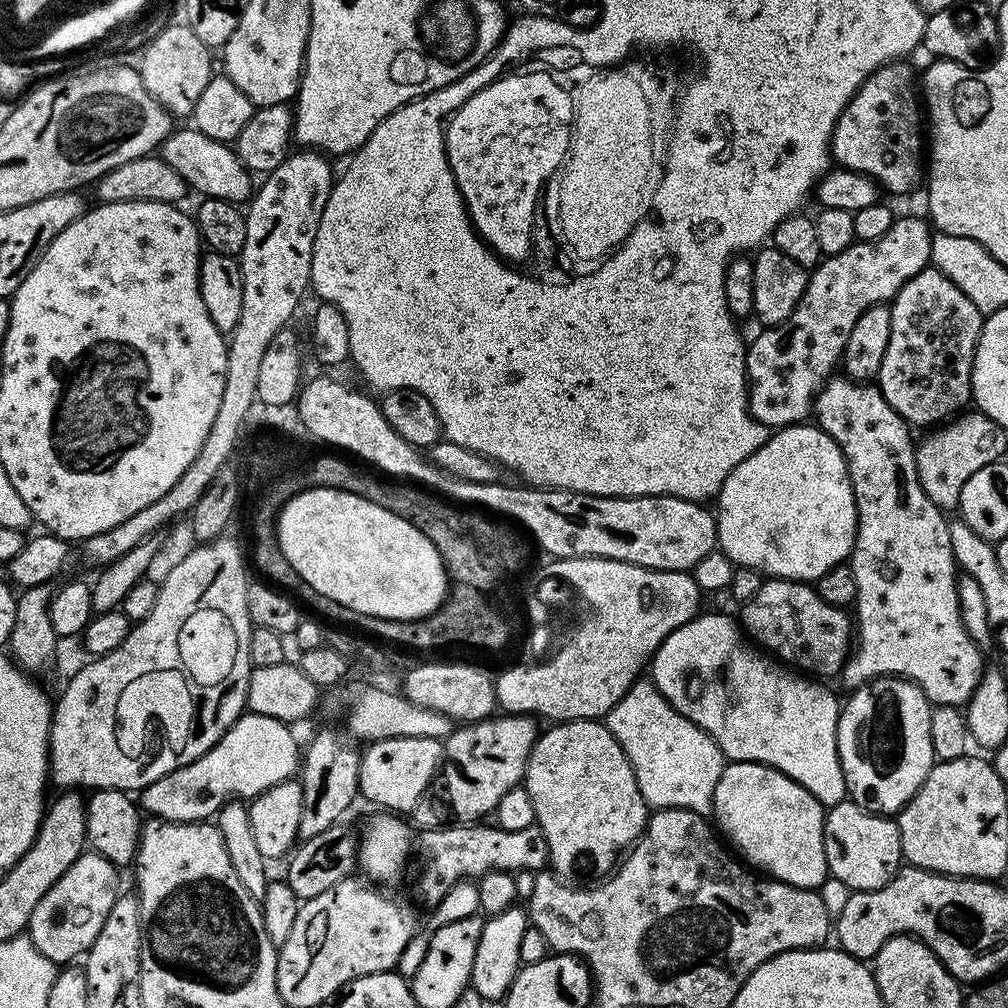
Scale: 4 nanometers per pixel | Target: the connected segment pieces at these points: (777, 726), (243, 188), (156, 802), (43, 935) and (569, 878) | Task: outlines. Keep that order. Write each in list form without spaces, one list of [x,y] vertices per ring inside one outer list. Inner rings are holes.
[[[704,615],[688,620],[658,646],[650,661],[650,679],[656,689],[678,714],[700,727],[729,761],[748,761],[776,768],[801,784],[825,809],[845,803],[848,791],[836,741],[841,701],[836,701],[835,694],[824,685],[827,683],[797,674],[753,647],[733,617],[731,620],[728,616]]]
[[[195,126],[187,127],[177,127],[172,131],[160,145],[158,155],[174,166],[178,174],[182,174],[193,193],[204,192],[200,194],[214,200],[228,200],[231,204],[243,205],[254,192],[253,173],[245,168],[225,141],[206,138],[206,134],[199,132]]]
[[[257,712],[241,715],[205,756],[158,778],[158,782],[143,789],[138,796],[143,811],[149,817],[175,824],[208,822],[222,805],[235,800],[251,801],[253,796],[270,790],[270,786],[293,779],[297,775],[302,752],[299,747],[296,749],[292,731],[282,721],[260,716]]]
[[[86,850],[76,859],[74,866],[70,866],[70,870],[66,870],[66,874],[62,874],[62,878],[58,878],[46,894],[42,894],[42,902],[34,906],[34,914],[30,914],[26,929],[26,934],[40,954],[46,955],[57,966],[64,966],[73,963],[76,955],[87,953],[102,930],[102,922],[106,922],[106,914],[110,914],[110,906],[114,906],[121,891],[116,875],[116,865],[98,853]]]
[[[569,720],[553,723],[549,728],[552,728],[549,732],[541,731],[537,735],[522,781],[522,787],[534,802],[536,824],[546,838],[548,864],[551,871],[565,882],[584,882],[587,876],[603,878],[615,869],[622,853],[644,833],[650,805],[642,798],[636,771],[607,723],[600,720]]]

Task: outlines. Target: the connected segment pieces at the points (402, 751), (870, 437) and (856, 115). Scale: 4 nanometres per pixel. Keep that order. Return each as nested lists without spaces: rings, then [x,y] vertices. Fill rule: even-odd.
[[[390,738],[389,740],[377,740],[363,749],[360,758],[360,791],[361,797],[365,796],[375,807],[397,814],[408,814],[421,807],[420,799],[424,791],[432,784],[432,779],[437,779],[444,762],[444,746],[441,741],[434,738]]]
[[[843,374],[833,375],[824,383],[820,393],[814,401],[815,423],[831,438],[842,450],[844,460],[848,464],[848,481],[852,483],[854,490],[854,502],[856,503],[856,545],[852,547],[850,567],[856,583],[856,602],[854,605],[854,647],[840,671],[838,680],[848,687],[848,690],[860,688],[879,676],[900,676],[904,680],[911,680],[924,692],[926,699],[933,705],[954,704],[957,706],[967,705],[975,688],[980,684],[980,677],[986,669],[984,656],[980,648],[968,637],[968,628],[964,625],[964,616],[960,613],[960,592],[956,589],[956,576],[958,577],[958,565],[954,545],[950,542],[950,520],[946,512],[934,504],[923,492],[918,480],[916,469],[916,448],[910,433],[910,426],[886,402],[886,398],[880,392],[879,387],[872,382],[857,382],[849,380]]]
[[[893,62],[884,64],[870,78],[866,78],[866,82],[852,96],[852,101],[842,110],[842,114],[838,118],[838,122],[832,131],[832,139],[830,141],[830,156],[833,161],[841,168],[848,168],[852,172],[860,172],[863,176],[869,176],[872,180],[880,185],[885,193],[888,192],[912,192],[916,187],[921,187],[922,173],[926,168],[926,140],[920,137],[920,128],[922,132],[922,104],[918,99],[918,80],[912,77],[912,68],[908,62]]]

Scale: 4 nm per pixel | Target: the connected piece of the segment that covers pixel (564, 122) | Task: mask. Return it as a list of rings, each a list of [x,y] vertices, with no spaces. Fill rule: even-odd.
[[[547,71],[512,75],[516,74],[505,74],[496,80],[496,88],[488,84],[478,90],[474,98],[452,113],[444,129],[444,145],[446,153],[451,153],[455,181],[464,193],[468,217],[477,235],[493,251],[518,258],[527,251],[528,223],[536,188],[540,188],[540,180],[556,168],[556,160],[564,153],[564,140],[568,140],[568,104],[574,96],[566,92],[561,81],[550,78]]]

